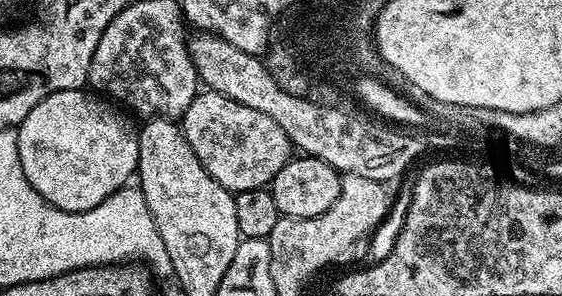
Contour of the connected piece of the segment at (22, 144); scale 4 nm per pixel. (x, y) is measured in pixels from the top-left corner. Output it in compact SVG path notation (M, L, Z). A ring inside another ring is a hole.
M84 88L78 90L55 90L54 93L47 94L20 122L16 130L16 143L18 144L18 160L22 164L22 172L29 184L38 192L38 196L42 196L54 208L62 208L71 214L98 208L98 204L102 204L102 200L109 198L115 190L123 190L125 186L129 185L131 178L128 177L131 174L133 177L137 173L136 165L138 164L138 140L140 135L137 127L135 125L132 127L115 109L120 111L115 105L105 101L103 97L97 96Z

